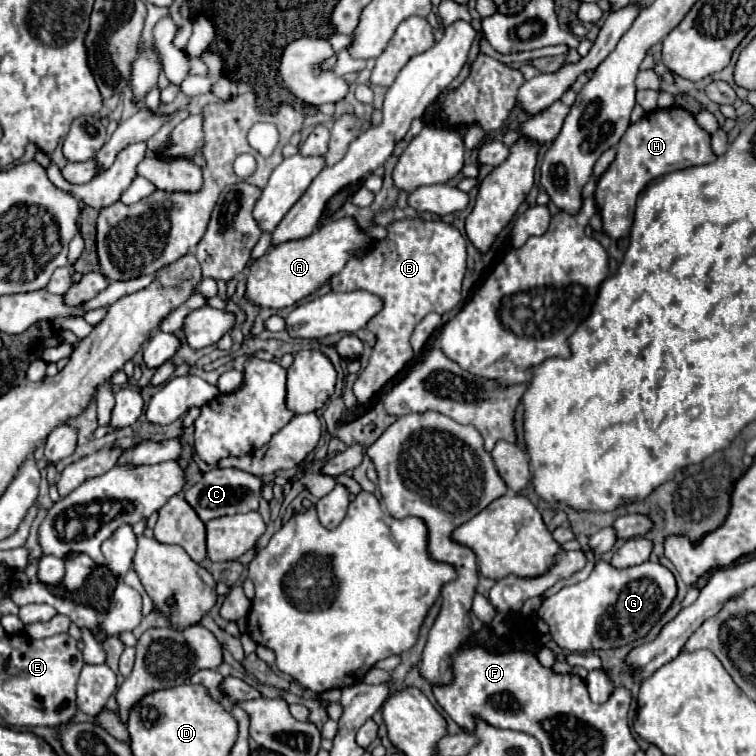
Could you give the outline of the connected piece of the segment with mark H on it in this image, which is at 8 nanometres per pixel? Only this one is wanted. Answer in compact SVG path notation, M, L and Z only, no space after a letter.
M680 107L654 109L638 123L632 123L618 143L618 155L606 173L598 179L596 205L602 215L602 231L612 239L626 239L634 221L638 193L656 177L670 171L712 163L716 155L710 149L710 135L698 127L694 115Z

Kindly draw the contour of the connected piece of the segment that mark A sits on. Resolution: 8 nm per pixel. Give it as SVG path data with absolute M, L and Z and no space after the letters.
M352 217L324 223L320 229L316 229L312 235L304 239L280 243L248 267L246 299L258 307L268 307L268 309L290 307L296 301L314 293L332 275L342 271L350 255L354 255L358 247L366 247L366 243L370 243L370 239L358 229Z

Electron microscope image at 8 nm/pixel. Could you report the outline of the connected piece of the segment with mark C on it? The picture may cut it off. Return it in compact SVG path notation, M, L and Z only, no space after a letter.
M214 467L208 473L204 473L202 479L198 483L194 483L184 493L184 499L198 513L198 517L206 523L206 521L210 521L214 517L222 517L222 515L256 511L260 495L262 495L262 481L256 475L250 475L246 471L238 471L238 469L218 469L218 467Z

